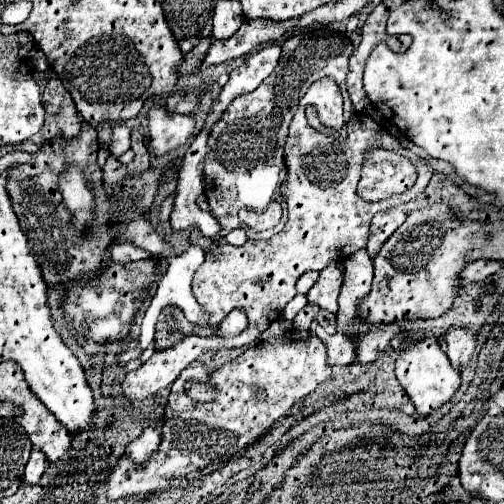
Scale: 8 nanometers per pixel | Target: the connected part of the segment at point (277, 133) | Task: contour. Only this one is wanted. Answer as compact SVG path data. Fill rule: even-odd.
M327 27L301 31L289 37L281 45L281 57L275 71L255 91L233 99L225 115L215 123L209 137L209 153L205 157L203 173L209 211L221 227L221 237L235 227L243 227L237 217L239 209L247 207L263 213L267 205L279 197L279 185L283 183L287 171L283 147L299 99L311 83L327 75L335 77L337 85L345 89L351 51L353 45L349 37Z

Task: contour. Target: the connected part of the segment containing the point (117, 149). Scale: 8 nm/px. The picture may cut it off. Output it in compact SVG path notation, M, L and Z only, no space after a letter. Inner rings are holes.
M119 123L111 127L111 143L109 151L113 157L121 157L129 149L129 139L127 139L127 125Z

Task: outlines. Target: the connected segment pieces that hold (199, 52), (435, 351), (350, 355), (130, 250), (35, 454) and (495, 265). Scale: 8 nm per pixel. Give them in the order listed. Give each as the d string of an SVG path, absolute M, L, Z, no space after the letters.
M211 37L201 39L201 41L185 55L183 63L179 65L179 75L193 75L193 73L197 73L197 71L203 67L201 61L203 61L203 57L205 57L205 53L207 53L209 47L211 47Z
M425 335L419 341L403 341L401 345L403 347L401 347L401 353L395 363L395 375L397 375L399 383L403 385L403 389L407 391L407 395L411 397L411 401L415 403L415 409L421 415L429 415L433 409L441 407L455 395L455 391L461 385L459 371L455 371L451 367L445 351L441 349L441 345L435 337Z
M317 321L311 323L309 331L315 333L325 343L329 365L351 365L351 363L355 363L355 343L349 335L345 335L345 333L327 335Z
M113 243L109 249L112 261L121 264L142 259L155 258L150 253L147 253L147 251L143 251L130 243Z
M33 449L31 451L31 457L29 457L29 463L25 467L25 477L23 479L27 483L37 483L41 479L41 475L43 475L45 467L47 467L47 457L43 455L43 451Z
M475 261L475 263L469 263L459 277L465 281L483 281L489 275L497 273L501 267L503 267L503 263L499 263L499 261Z

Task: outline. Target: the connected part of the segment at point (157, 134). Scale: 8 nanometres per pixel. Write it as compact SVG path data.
M163 107L149 109L149 143L151 155L161 157L177 147L187 147L195 135L195 117L183 113L169 113Z

